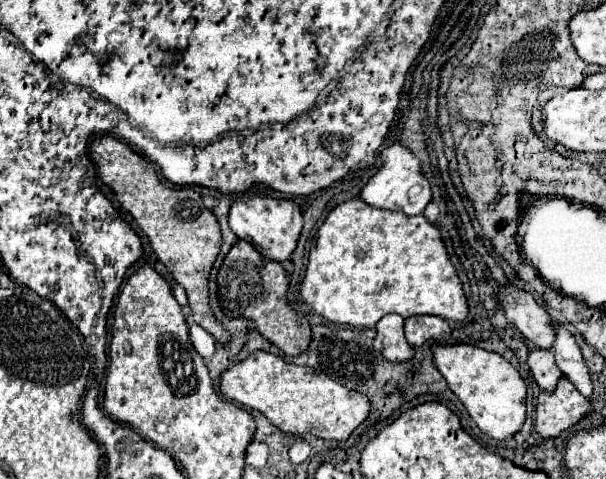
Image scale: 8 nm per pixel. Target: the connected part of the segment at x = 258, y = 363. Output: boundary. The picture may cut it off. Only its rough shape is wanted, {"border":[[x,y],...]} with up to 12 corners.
{"border":[[255,351],[221,393],[283,433],[343,441],[369,399]]}

